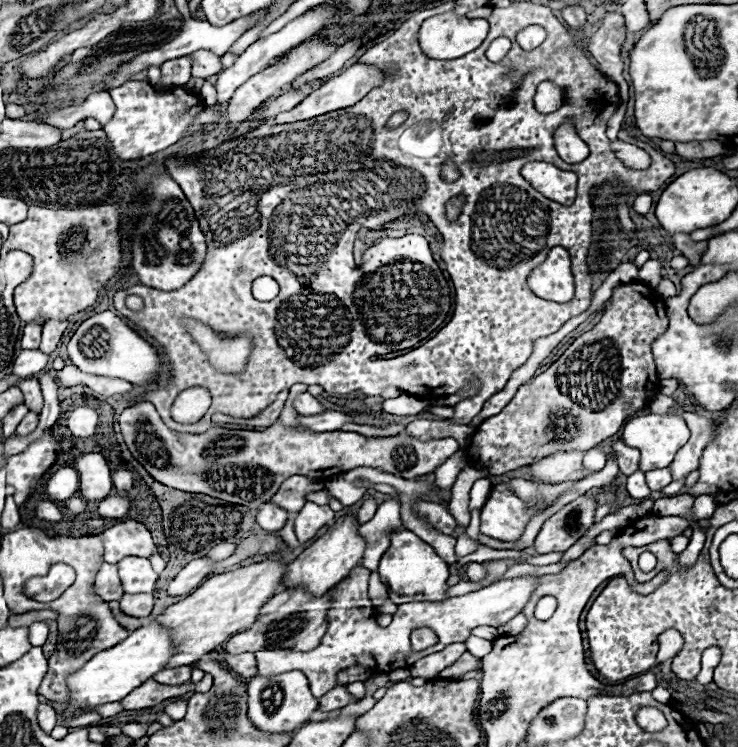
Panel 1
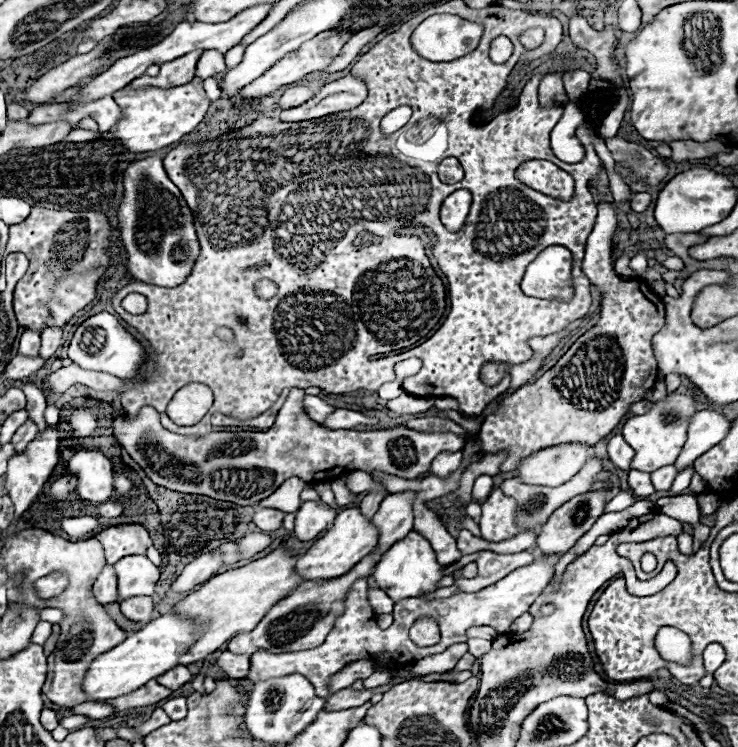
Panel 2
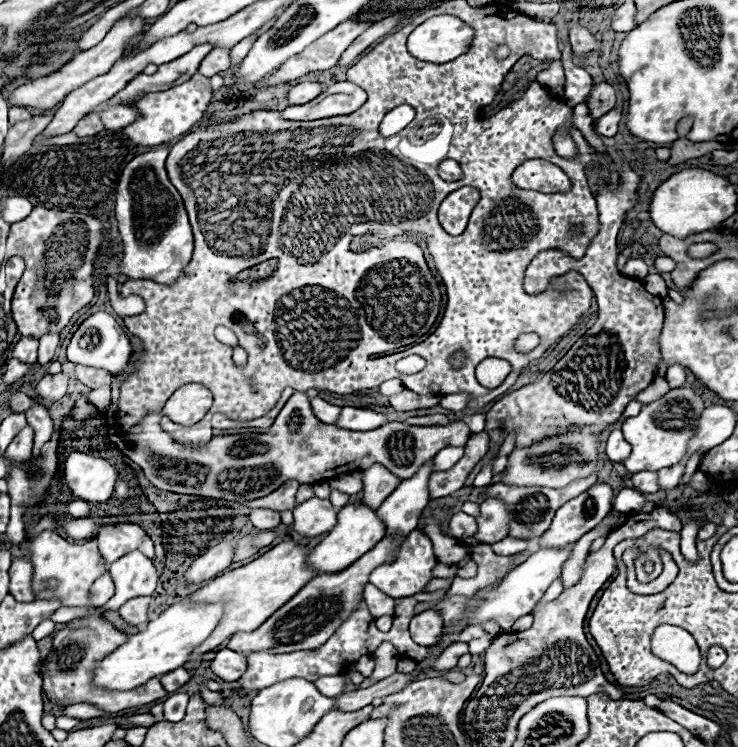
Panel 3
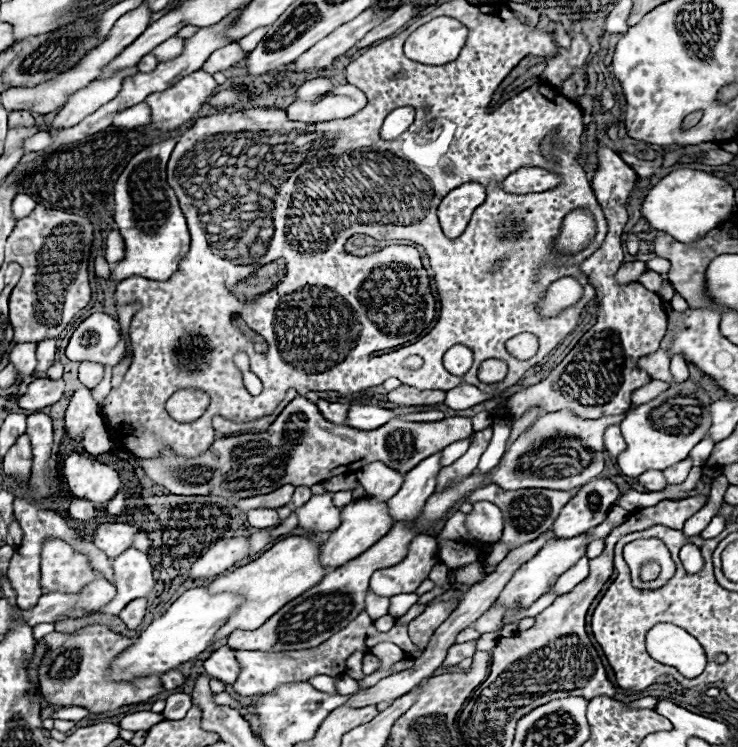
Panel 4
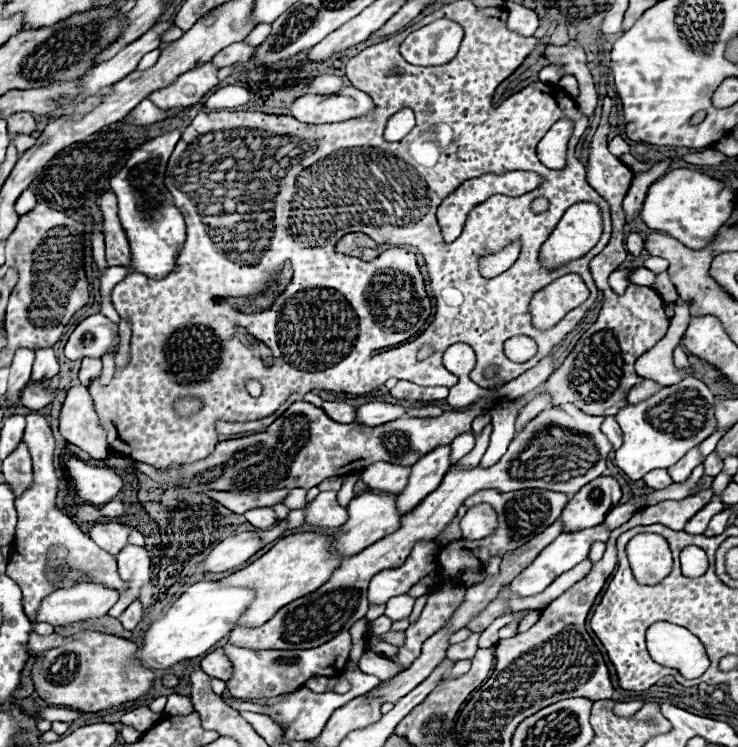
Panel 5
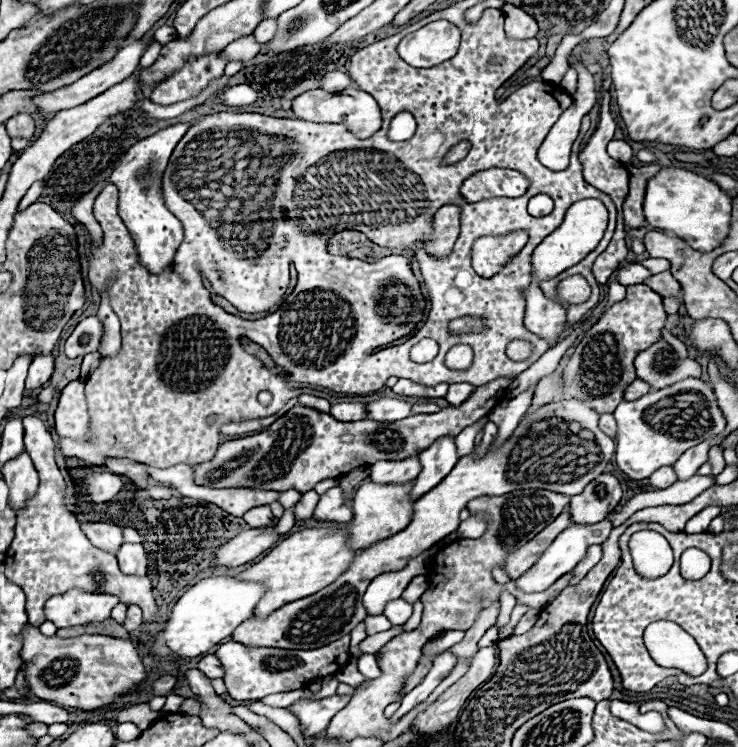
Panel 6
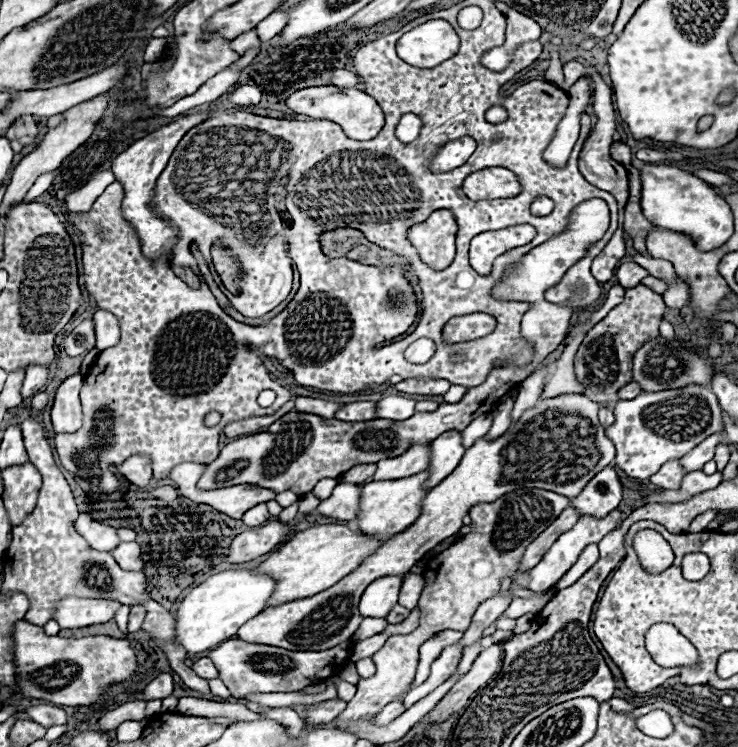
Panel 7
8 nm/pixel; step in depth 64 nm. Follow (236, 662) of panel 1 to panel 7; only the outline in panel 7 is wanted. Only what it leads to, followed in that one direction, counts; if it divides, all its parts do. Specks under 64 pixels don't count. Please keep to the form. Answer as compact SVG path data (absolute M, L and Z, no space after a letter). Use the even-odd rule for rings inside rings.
M200 658L194 666L194 672L206 680L212 680L212 678L218 678L218 668L214 666L214 662L210 658Z

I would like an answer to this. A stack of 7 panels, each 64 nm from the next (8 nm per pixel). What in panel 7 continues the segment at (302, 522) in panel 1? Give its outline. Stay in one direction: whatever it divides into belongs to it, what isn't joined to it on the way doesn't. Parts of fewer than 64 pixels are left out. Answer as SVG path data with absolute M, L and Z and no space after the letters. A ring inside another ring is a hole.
M338 484L330 498L322 500L320 506L316 508L316 514L334 518L334 520L354 520L358 516L358 496L360 496L360 486L356 484Z

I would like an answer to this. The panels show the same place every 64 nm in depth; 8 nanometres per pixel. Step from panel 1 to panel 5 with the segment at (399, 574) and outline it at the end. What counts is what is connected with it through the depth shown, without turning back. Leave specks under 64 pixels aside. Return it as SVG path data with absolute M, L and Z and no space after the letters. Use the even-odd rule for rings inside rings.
M420 540L412 548L406 562L398 568L378 572L370 580L368 600L374 604L388 602L392 596L406 594L414 584L428 576L438 566L438 544L434 540Z

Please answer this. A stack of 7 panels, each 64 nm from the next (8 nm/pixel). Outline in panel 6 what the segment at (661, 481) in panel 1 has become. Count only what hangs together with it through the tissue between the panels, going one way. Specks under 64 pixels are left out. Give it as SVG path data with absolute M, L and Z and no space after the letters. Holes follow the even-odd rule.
M708 440L704 444L692 446L688 448L688 452L684 452L684 456L680 456L680 460L672 466L678 480L688 480L696 474L696 470L708 460Z

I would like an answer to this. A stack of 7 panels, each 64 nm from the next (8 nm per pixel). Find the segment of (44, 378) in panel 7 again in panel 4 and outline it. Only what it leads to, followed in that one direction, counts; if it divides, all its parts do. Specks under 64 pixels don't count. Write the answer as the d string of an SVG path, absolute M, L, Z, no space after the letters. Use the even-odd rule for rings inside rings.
M56 338L38 342L38 350L36 350L38 368L36 368L36 372L46 372L54 364L54 354L56 354Z

